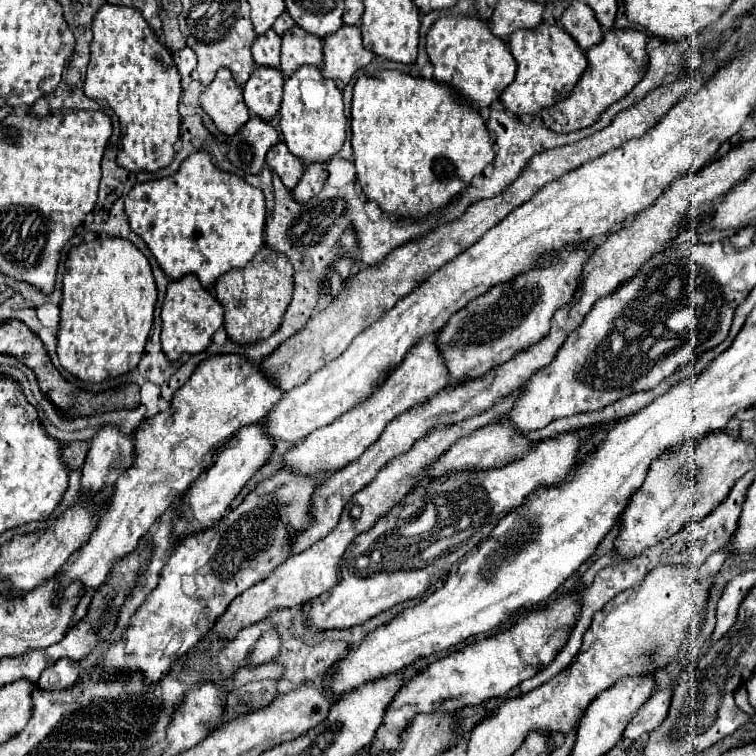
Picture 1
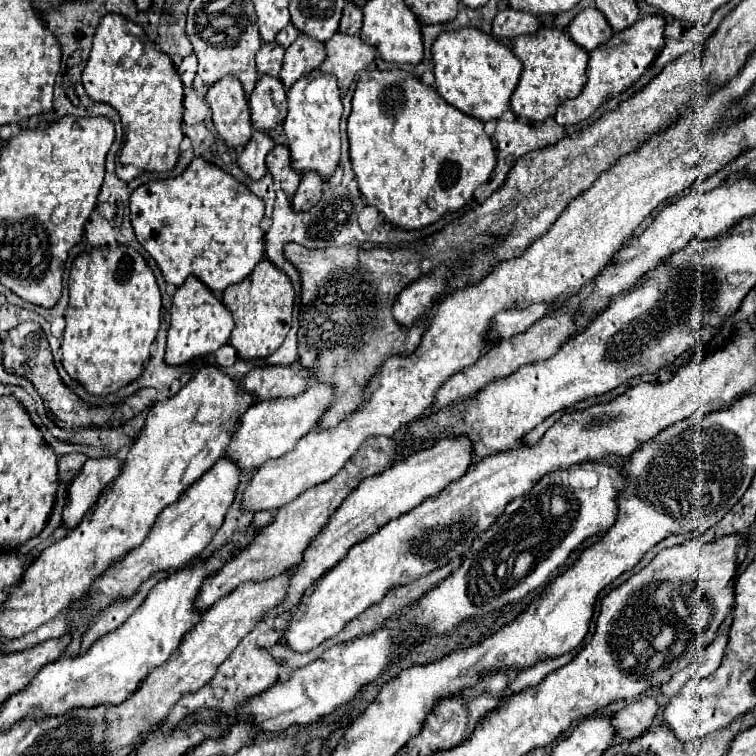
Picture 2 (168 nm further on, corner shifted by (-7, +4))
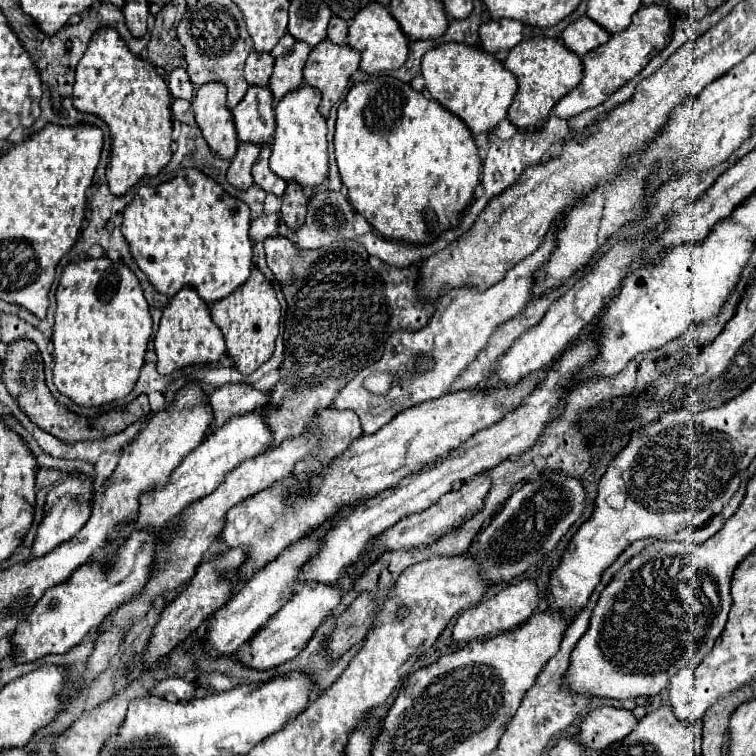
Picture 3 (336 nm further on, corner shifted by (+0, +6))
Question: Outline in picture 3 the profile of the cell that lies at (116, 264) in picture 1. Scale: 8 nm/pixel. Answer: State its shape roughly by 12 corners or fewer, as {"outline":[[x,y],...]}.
{"outline":[[123,261],[65,265],[53,383],[127,397],[153,331]]}

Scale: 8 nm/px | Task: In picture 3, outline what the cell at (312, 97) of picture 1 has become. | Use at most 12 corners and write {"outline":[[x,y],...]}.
{"outline":[[309,85],[275,107],[269,167],[301,187],[329,173],[327,125]]}

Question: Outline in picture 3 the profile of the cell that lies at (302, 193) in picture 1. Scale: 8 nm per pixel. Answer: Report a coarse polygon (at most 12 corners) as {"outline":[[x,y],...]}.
{"outline":[[287,183],[281,215],[289,229],[305,223],[307,197]]}

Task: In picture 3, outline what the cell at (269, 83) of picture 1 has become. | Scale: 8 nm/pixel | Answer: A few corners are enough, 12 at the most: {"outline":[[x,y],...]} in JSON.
{"outline":[[249,87],[231,111],[237,139],[263,145],[275,133],[273,95]]}

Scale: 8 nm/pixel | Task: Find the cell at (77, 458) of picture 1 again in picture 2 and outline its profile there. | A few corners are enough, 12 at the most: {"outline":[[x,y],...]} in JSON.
{"outline":[[68,453],[58,459],[62,481],[72,481],[88,457]]}

